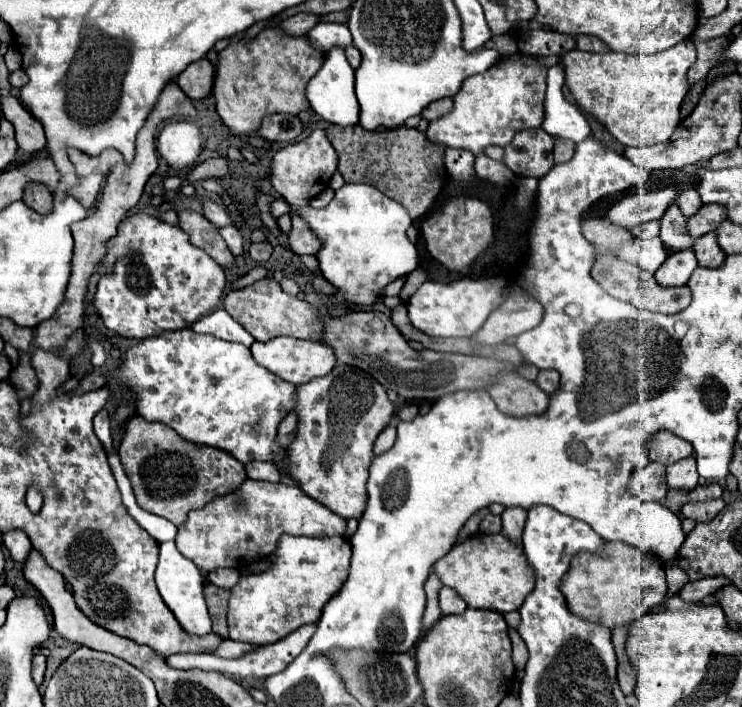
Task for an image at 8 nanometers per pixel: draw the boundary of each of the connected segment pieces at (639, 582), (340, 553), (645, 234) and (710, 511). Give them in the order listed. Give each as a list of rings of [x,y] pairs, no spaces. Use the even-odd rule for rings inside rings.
[[[603,542],[599,552],[579,552],[571,560],[561,582],[561,592],[565,594],[571,614],[613,630],[635,622],[665,600],[667,582],[663,566],[665,562],[655,554],[641,552],[625,542]]]
[[[283,534],[275,562],[265,572],[241,576],[229,598],[229,638],[255,646],[273,644],[303,624],[315,624],[325,602],[341,588],[351,562],[351,544],[343,536],[309,538]]]
[[[653,220],[653,222],[641,224],[641,226],[633,228],[631,234],[637,236],[637,238],[655,238],[655,236],[659,236],[659,220]]]
[[[705,500],[705,502],[687,502],[681,508],[681,514],[685,518],[691,518],[695,522],[709,522],[713,520],[721,510],[725,508],[725,502],[719,500]]]

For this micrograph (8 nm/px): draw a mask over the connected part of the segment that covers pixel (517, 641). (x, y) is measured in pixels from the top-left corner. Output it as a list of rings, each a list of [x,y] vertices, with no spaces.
[[[509,628],[508,633],[513,646],[512,647],[513,662],[517,670],[522,670],[525,668],[525,665],[529,657],[526,644],[515,629]]]

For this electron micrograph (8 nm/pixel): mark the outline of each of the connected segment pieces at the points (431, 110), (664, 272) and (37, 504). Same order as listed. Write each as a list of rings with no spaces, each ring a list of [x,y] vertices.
[[[451,98],[437,100],[437,102],[429,104],[429,106],[421,112],[421,118],[425,118],[425,120],[437,120],[437,118],[445,116],[447,112],[451,112],[451,106],[453,106],[453,100],[451,100]]]
[[[691,248],[671,252],[661,268],[655,272],[655,278],[665,286],[683,286],[687,284],[691,272],[697,268],[697,258]]]
[[[29,486],[25,500],[27,500],[27,508],[29,508],[31,512],[39,512],[39,510],[41,510],[41,504],[43,504],[43,494],[41,494],[41,490],[37,490],[35,486]]]

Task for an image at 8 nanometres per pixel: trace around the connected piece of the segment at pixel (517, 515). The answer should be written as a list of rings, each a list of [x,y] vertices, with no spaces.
[[[511,506],[505,508],[505,512],[501,514],[503,518],[503,534],[515,542],[521,542],[521,534],[523,534],[523,526],[525,526],[525,518],[527,518],[527,510],[519,508],[519,506]]]

